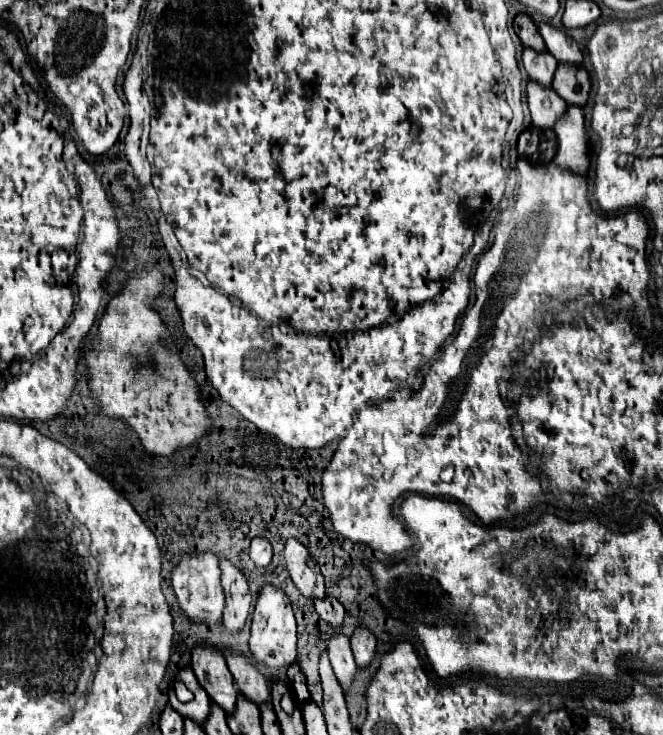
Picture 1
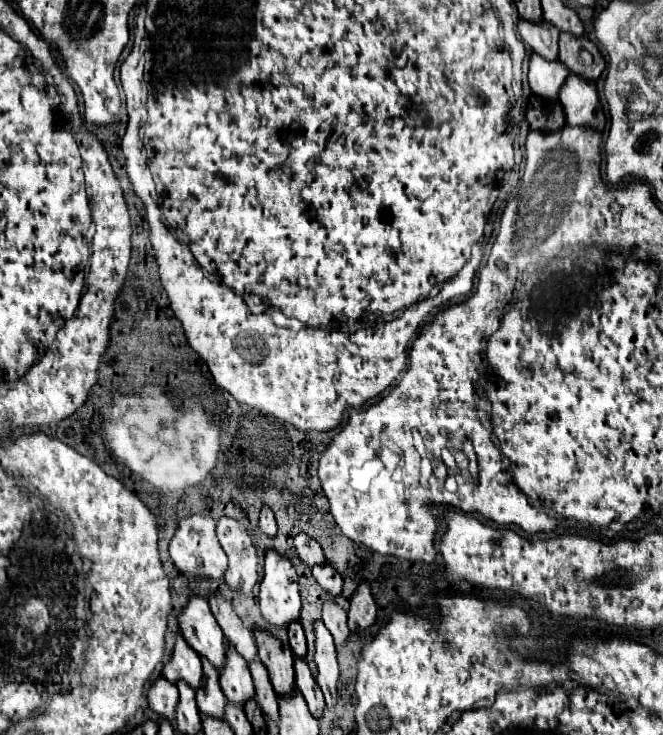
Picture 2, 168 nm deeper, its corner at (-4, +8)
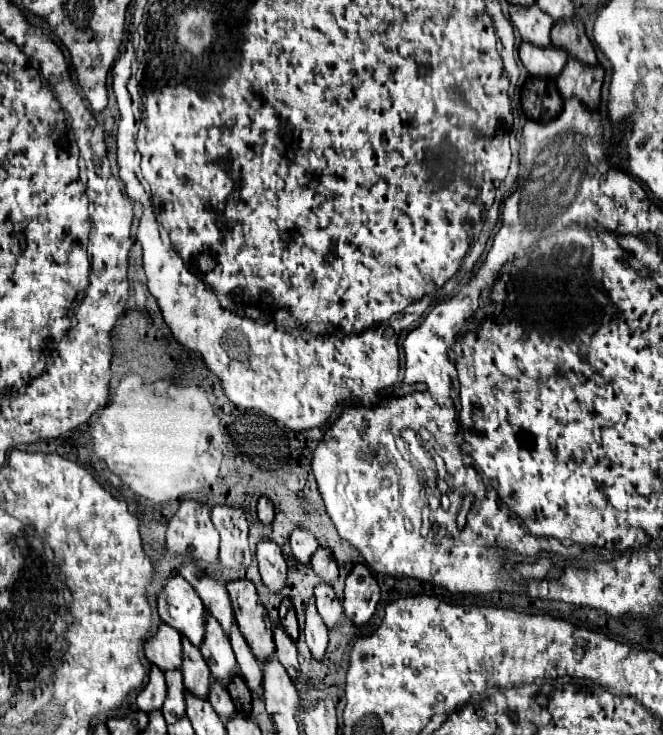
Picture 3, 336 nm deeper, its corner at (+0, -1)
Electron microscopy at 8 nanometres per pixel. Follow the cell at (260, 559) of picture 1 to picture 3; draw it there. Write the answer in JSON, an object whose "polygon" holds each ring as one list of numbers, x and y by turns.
{"polygon":[[266,497,258,499,258,519,262,521,262,525,272,525,274,521,274,505]]}

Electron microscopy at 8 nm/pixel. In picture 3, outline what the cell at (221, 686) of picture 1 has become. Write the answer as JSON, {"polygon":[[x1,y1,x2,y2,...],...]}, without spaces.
{"polygon":[[172,577,166,583,158,595,158,613,166,625,178,629,192,645,202,645,206,609,184,577]]}

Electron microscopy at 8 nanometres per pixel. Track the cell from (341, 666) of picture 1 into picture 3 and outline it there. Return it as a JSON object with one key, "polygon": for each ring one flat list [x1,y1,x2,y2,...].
{"polygon":[[328,583,316,585,316,607,328,629,334,629,342,619,342,603]]}

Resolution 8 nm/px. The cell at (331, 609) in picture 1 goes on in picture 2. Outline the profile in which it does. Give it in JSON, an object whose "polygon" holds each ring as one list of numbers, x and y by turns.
{"polygon":[[324,564,324,566,314,566,312,568,314,578,318,580,318,584,330,594,330,596,338,596,342,592,342,576,338,574,338,570,332,564]]}

